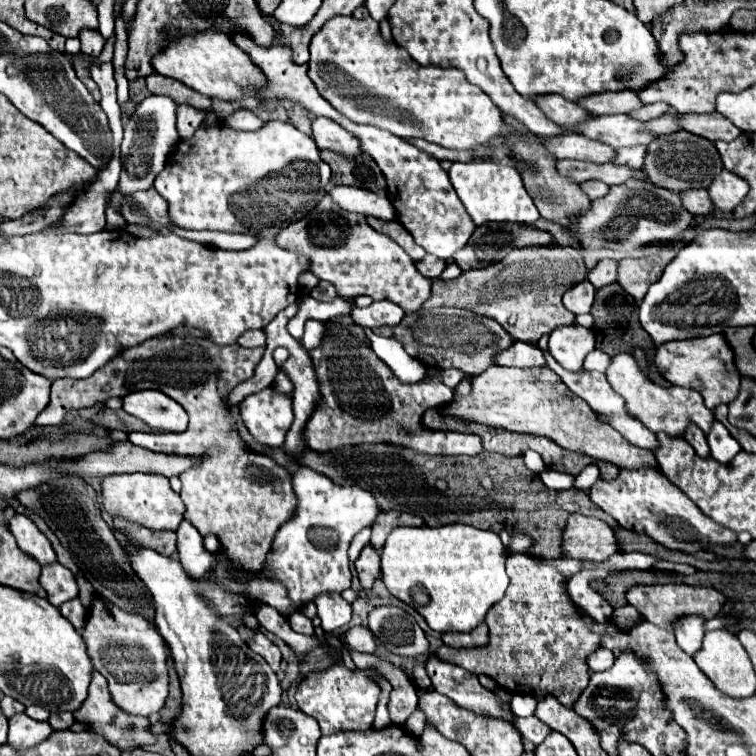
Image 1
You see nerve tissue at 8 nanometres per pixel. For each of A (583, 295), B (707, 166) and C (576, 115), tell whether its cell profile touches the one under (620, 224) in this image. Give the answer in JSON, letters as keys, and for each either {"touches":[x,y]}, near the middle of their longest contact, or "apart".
{"A":"apart","B":{"touches":[661,186]},"C":"apart"}

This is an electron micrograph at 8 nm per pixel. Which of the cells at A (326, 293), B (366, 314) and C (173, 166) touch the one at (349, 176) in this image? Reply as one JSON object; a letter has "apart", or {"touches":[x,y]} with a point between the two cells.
{"A":"apart","B":"apart","C":{"touches":[326,164]}}

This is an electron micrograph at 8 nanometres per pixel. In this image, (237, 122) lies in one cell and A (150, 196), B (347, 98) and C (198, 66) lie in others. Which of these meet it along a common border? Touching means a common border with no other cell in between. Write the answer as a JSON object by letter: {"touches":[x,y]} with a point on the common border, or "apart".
{"A":"apart","B":"apart","C":{"touches":[246,108]}}

